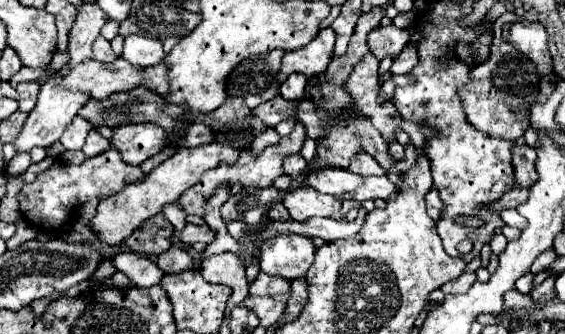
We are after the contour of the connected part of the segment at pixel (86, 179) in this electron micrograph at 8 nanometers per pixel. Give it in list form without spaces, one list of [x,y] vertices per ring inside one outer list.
[[[109,148],[99,156],[85,158],[83,164],[67,164],[63,160],[55,160],[51,168],[37,174],[37,178],[29,184],[23,184],[23,188],[17,194],[21,214],[27,222],[33,226],[47,230],[47,228],[59,228],[63,222],[67,222],[83,204],[87,204],[93,198],[107,198],[119,194],[127,184],[135,184],[143,180],[147,174],[139,166],[131,166],[123,162],[119,150]]]

